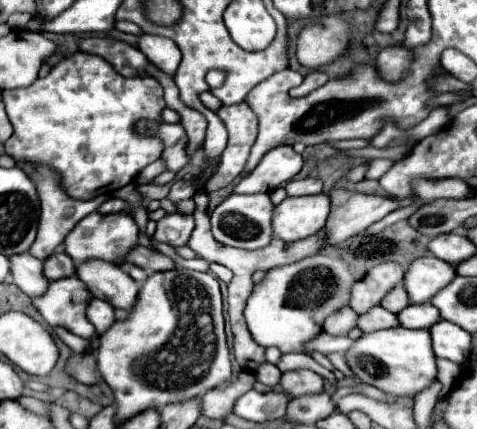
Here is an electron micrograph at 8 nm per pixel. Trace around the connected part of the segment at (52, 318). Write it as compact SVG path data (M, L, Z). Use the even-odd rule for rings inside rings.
M77 277L51 281L43 295L31 297L33 307L51 327L63 327L83 339L93 339L95 329L85 317L85 305L91 295Z

